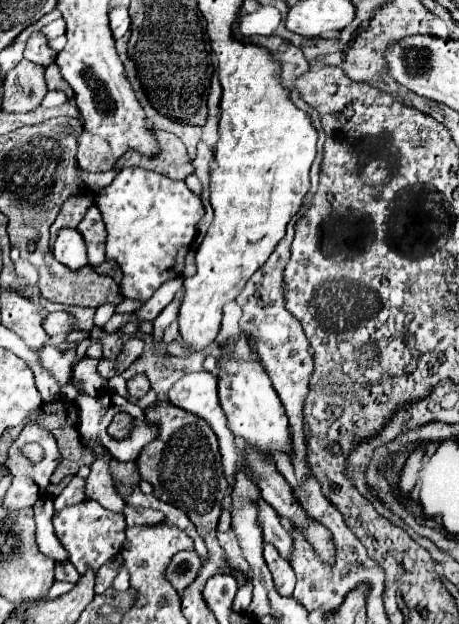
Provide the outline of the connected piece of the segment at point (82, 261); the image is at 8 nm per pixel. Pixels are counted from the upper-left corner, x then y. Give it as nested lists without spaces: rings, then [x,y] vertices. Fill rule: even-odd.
[[[62,229],[56,237],[54,244],[54,256],[60,263],[72,269],[80,269],[88,265],[86,259],[86,245],[82,235],[78,235],[76,229]]]

